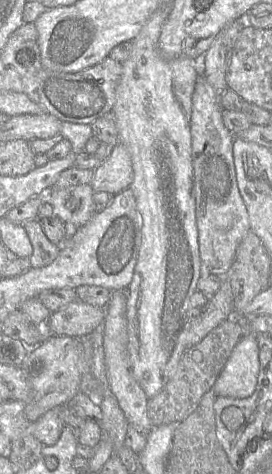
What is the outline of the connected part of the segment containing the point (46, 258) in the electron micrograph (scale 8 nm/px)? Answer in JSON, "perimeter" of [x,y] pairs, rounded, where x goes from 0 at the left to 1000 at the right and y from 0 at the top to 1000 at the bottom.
{"perimeter":[[[147,464],[96,466],[85,477],[118,517],[118,536],[103,544],[110,565],[151,565],[191,555],[213,540],[217,521],[173,504]]]}

